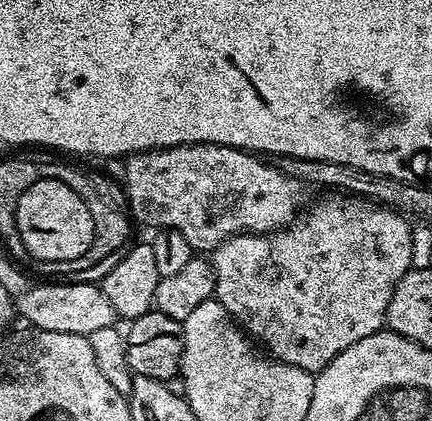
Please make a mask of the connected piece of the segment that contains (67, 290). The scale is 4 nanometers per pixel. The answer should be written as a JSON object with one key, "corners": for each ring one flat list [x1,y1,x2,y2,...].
{"corners":[[42,281,30,285,22,295,17,296,16,311,27,319,31,328,50,333,76,333,89,337,95,329,113,327,116,316,112,301,104,297,101,286,94,283,68,283,72,281]]}

